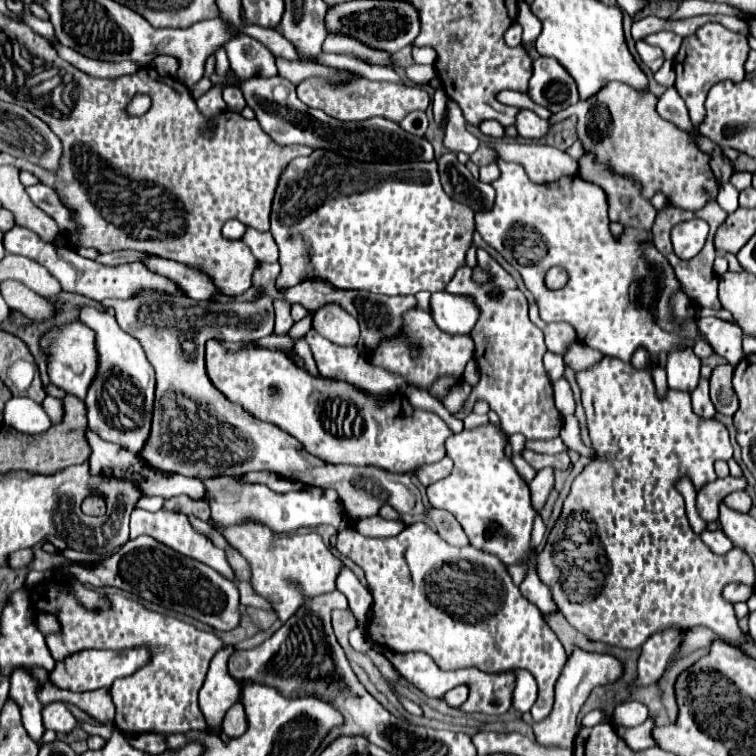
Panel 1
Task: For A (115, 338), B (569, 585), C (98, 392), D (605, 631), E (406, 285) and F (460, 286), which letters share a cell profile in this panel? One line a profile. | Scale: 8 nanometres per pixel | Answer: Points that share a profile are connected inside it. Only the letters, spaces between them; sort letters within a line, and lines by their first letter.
A C
B D
E
F

